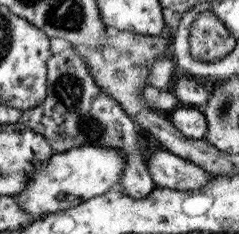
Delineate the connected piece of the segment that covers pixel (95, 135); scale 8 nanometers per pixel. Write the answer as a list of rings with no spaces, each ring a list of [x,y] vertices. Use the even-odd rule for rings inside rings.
[[[72,47],[66,48],[59,53],[50,54],[47,61],[46,89],[46,97],[36,107],[20,112],[18,123],[28,127],[34,133],[43,135],[53,152],[63,152],[82,146],[106,147],[106,149],[120,147],[120,149],[124,149],[126,151],[124,166],[122,166],[122,174],[118,178],[117,187],[130,199],[148,197],[148,193],[155,188],[155,185],[145,164],[143,143],[145,134],[130,117],[127,117],[120,104],[114,102],[114,98],[94,82],[92,74],[86,68],[86,62],[82,60],[80,54],[74,54]]]

